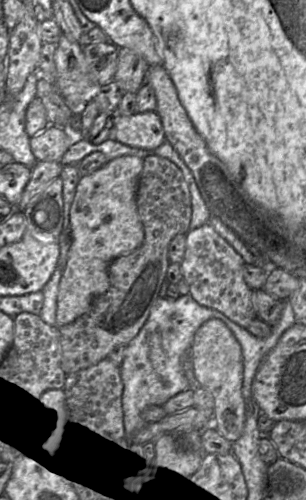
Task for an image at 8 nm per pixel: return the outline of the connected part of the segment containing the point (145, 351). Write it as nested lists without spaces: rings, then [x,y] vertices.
[[[190,294],[180,296],[175,300],[159,297],[138,335],[126,346],[124,359],[120,366],[120,374],[124,384],[122,431],[125,452],[132,446],[132,437],[146,424],[141,418],[141,413],[147,406],[162,406],[174,396],[190,388],[183,369],[183,358],[190,352],[198,328],[212,318],[219,319],[224,323],[228,319],[219,311],[201,306]]]

